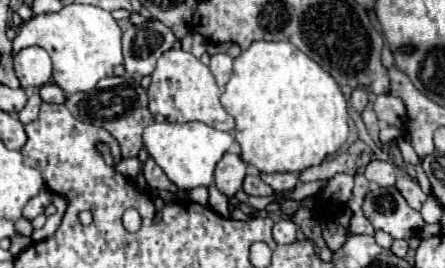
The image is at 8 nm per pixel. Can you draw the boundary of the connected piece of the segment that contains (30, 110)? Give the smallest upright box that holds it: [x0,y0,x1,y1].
[18,95,42,125]

